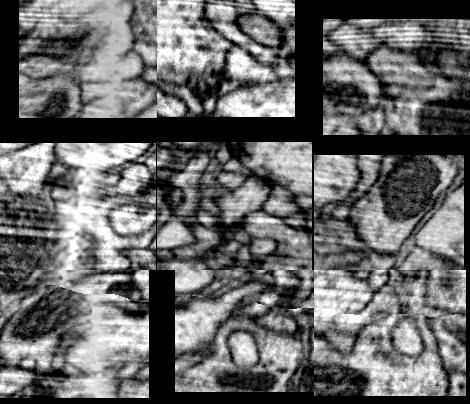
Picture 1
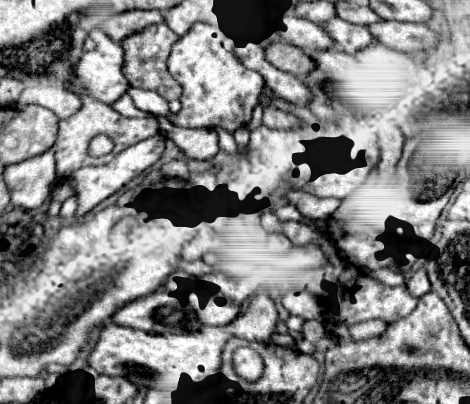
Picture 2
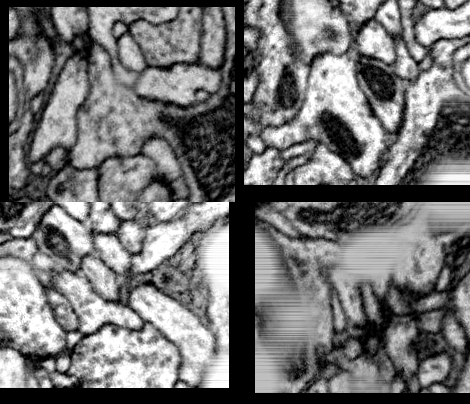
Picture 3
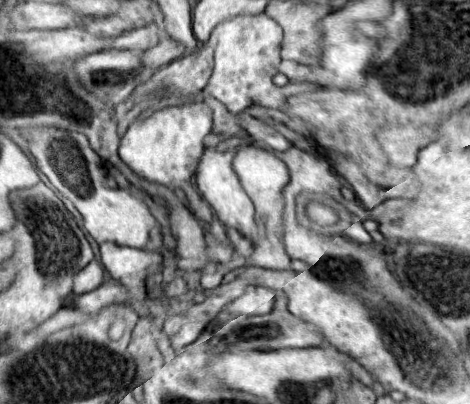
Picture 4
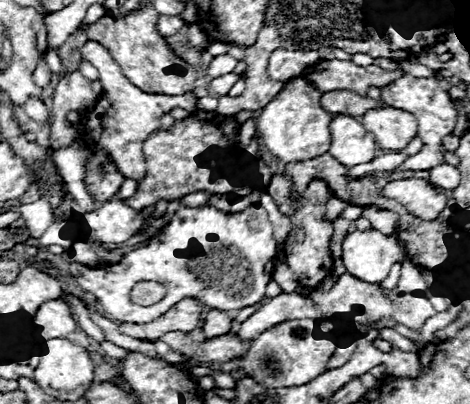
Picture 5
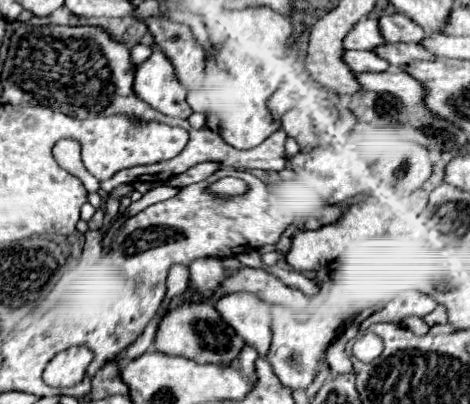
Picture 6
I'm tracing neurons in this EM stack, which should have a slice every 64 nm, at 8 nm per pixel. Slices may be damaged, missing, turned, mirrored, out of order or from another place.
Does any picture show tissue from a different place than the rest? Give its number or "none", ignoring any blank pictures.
5

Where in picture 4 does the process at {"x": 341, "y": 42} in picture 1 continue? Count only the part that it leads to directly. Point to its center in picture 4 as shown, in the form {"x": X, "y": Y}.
{"x": 108, "y": 29}

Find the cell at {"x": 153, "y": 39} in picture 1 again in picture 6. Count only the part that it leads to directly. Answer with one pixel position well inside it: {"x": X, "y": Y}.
{"x": 178, "y": 41}

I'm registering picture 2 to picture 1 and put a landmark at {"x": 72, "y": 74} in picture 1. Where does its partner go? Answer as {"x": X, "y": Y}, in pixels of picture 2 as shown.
{"x": 43, "y": 90}

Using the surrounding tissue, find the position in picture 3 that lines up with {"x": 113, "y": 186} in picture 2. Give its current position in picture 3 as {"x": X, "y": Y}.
{"x": 50, "y": 117}

